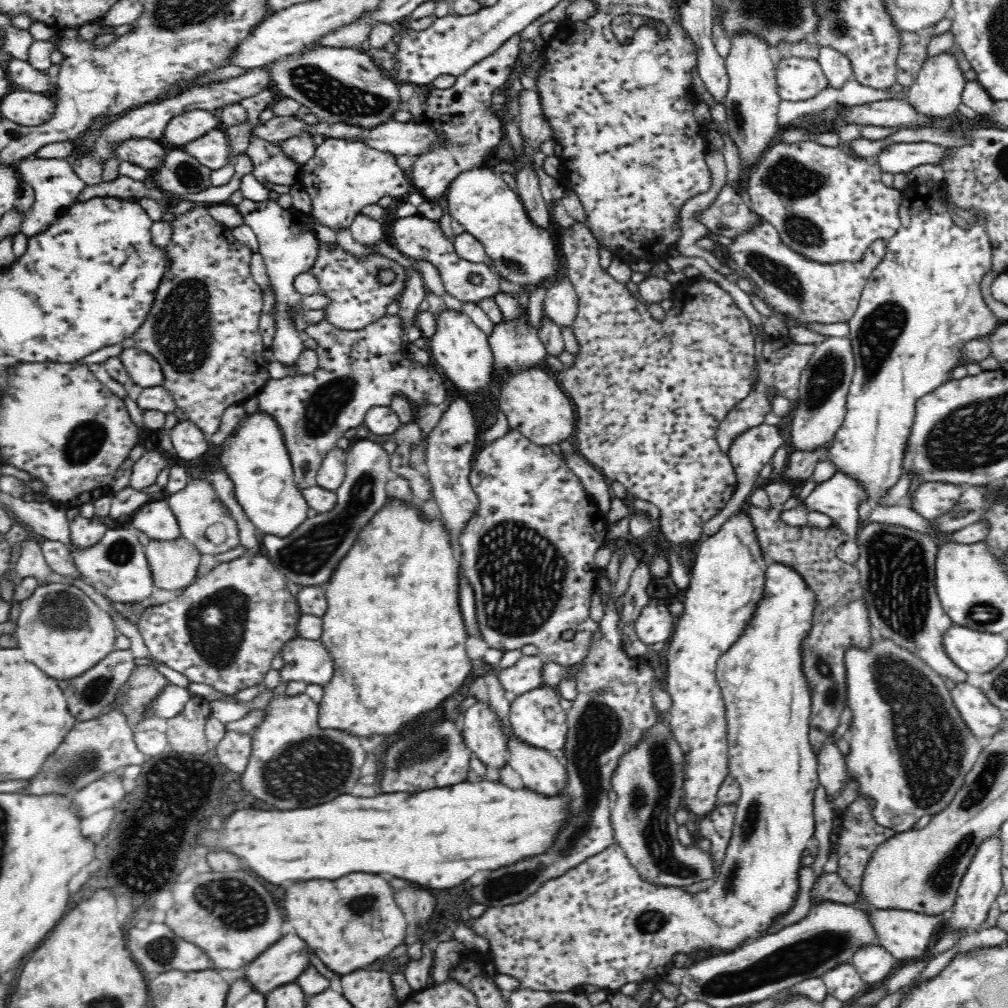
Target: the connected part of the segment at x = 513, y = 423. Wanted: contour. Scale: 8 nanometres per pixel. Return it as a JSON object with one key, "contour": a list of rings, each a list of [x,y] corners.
{"contour":[[[546,368],[518,370],[506,378],[499,378],[499,384],[499,408],[512,429],[520,431],[538,446],[550,446],[562,440],[571,441],[576,422],[573,401],[558,382],[550,377]]]}

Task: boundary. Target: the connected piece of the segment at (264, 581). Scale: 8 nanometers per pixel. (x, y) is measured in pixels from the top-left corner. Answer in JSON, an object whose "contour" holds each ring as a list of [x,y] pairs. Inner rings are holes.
{"contour":[[[243,554],[230,562],[220,563],[209,574],[198,578],[196,582],[186,588],[182,594],[175,596],[165,604],[146,608],[141,614],[137,629],[141,632],[146,647],[148,647],[151,655],[156,660],[163,662],[166,666],[176,670],[176,672],[180,672],[180,674],[186,676],[191,683],[208,684],[208,686],[212,686],[212,688],[215,688],[218,692],[236,696],[236,694],[244,688],[264,684],[264,676],[272,670],[272,660],[274,660],[274,656],[276,656],[278,652],[281,652],[289,641],[299,636],[297,624],[302,612],[299,609],[296,596],[292,595],[288,590],[287,583],[286,577],[276,570],[276,567],[270,562],[266,554]]]}

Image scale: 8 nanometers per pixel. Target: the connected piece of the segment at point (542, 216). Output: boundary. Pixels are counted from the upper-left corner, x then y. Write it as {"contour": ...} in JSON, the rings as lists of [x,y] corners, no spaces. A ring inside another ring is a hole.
{"contour":[[[526,161],[526,167],[522,168],[515,178],[517,181],[516,192],[530,221],[538,229],[547,229],[552,220],[552,211],[548,210],[548,206],[544,202],[539,179],[536,177],[536,172],[529,167],[528,161]]]}

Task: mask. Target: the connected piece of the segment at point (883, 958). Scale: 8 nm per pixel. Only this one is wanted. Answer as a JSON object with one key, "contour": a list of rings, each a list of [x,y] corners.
{"contour":[[[879,943],[862,944],[850,960],[857,968],[866,988],[882,983],[898,961]]]}

